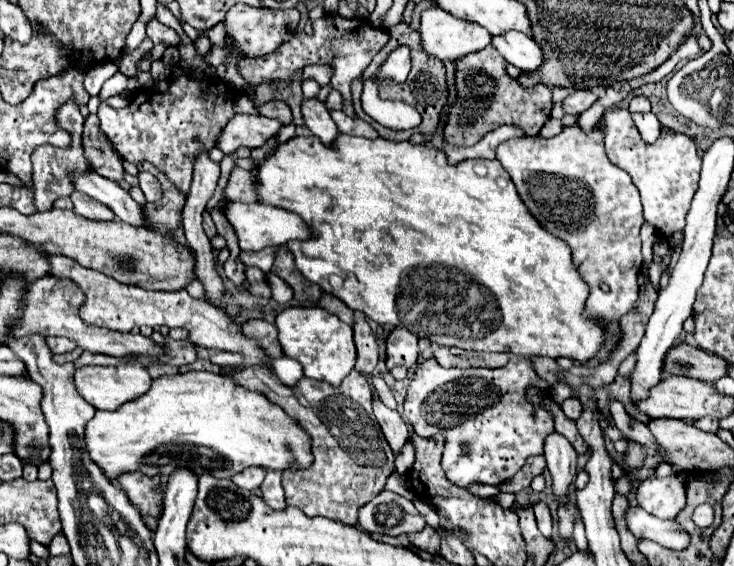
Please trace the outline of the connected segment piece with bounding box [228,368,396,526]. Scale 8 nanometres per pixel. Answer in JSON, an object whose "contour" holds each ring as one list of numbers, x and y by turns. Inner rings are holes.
{"contour":[[246,368,230,372,228,376,248,390,264,392,312,436,314,464,298,474,292,474,290,470,282,472,286,504,300,508,310,518,324,516,348,526,358,526,358,510,384,490,388,476,396,470,394,452,372,416,372,388,368,378,352,370,338,386,332,386,304,376,294,386,294,396,278,396,268,388,274,386,274,376,266,368],[300,394,306,400,304,404,298,400]]}

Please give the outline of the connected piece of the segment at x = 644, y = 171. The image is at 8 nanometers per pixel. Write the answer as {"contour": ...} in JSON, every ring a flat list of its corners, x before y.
{"contour":[[612,108,612,112,604,114,604,132,606,132,606,154,608,158,626,170,642,196,644,218,656,226,660,236,672,236,674,232,684,228,686,212,690,210,690,202,698,184,698,154,694,142,680,134,680,144,676,138,664,138,664,146,660,142,648,146,642,142,628,110]]}

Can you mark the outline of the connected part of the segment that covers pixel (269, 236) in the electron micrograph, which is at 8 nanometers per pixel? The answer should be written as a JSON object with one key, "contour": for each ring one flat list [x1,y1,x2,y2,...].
{"contour":[[232,202,224,208,226,218,234,226,238,240,240,240,240,250,262,250,266,246,282,246,290,240,308,240,314,236,312,228,294,212,288,212,284,208,276,206,266,206,266,204,240,204]]}

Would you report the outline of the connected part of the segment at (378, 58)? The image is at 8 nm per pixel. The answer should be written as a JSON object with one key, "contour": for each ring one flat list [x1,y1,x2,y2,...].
{"contour":[[390,28,390,36,392,36,392,42,388,46,384,46,372,60,370,68,364,72,364,78,378,78,378,70,382,66,382,62,388,58,388,54,392,50,396,50,396,46,408,46,410,48,410,56,412,56,412,70,408,74,408,80,404,84,384,84,384,80,378,82,378,96,380,98,386,98,386,100,402,100,402,102,408,102,410,106,414,106,420,114,422,114,422,124,418,128,412,128,412,130,406,130,406,132,394,132,390,128,384,128,380,126,376,120,372,120,360,106,360,94,362,94,362,80,354,80,352,82,352,104,354,104,354,110,356,110,356,116,362,118,364,122,368,122,382,138,386,140,394,140,394,142,402,142,402,140,408,140,412,134,432,134,438,126,438,116,446,104,446,80,444,80,444,64,438,60,438,58,432,58,430,54,424,52,424,48,420,46,420,34,418,32,394,32,394,28]]}

